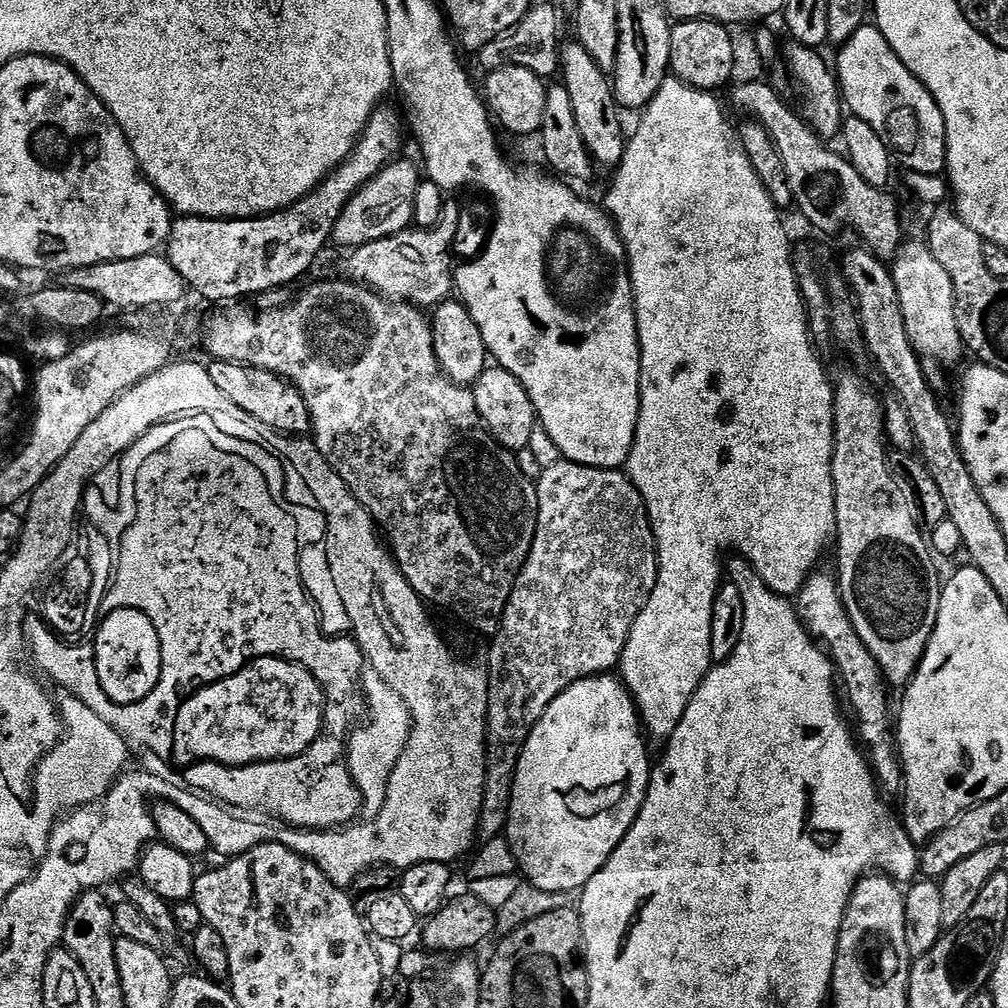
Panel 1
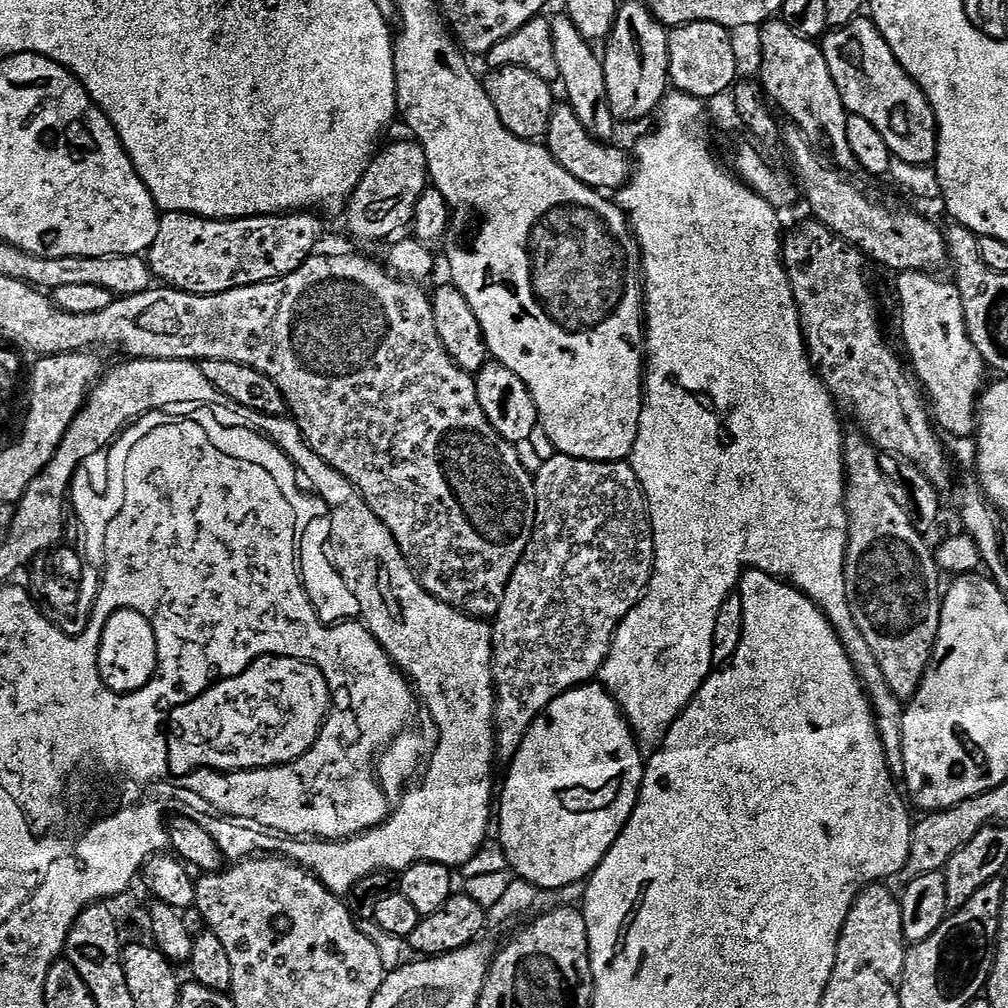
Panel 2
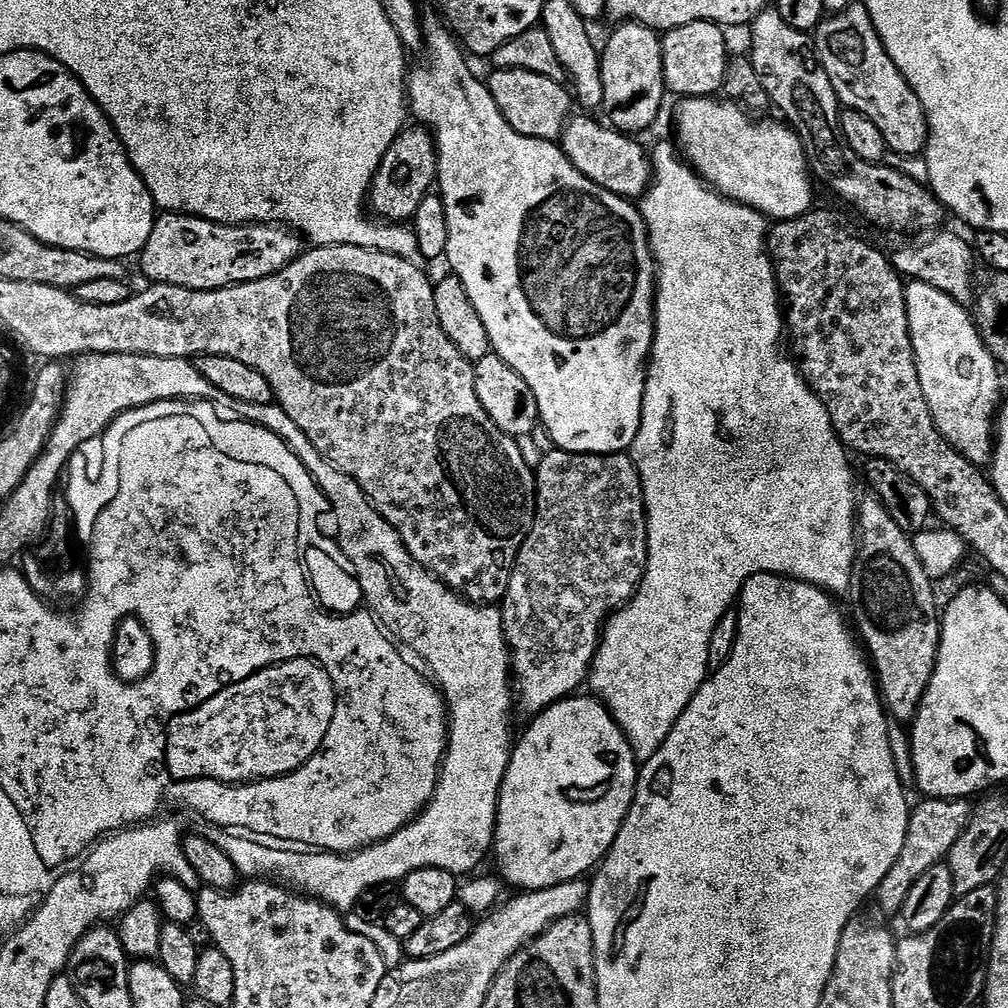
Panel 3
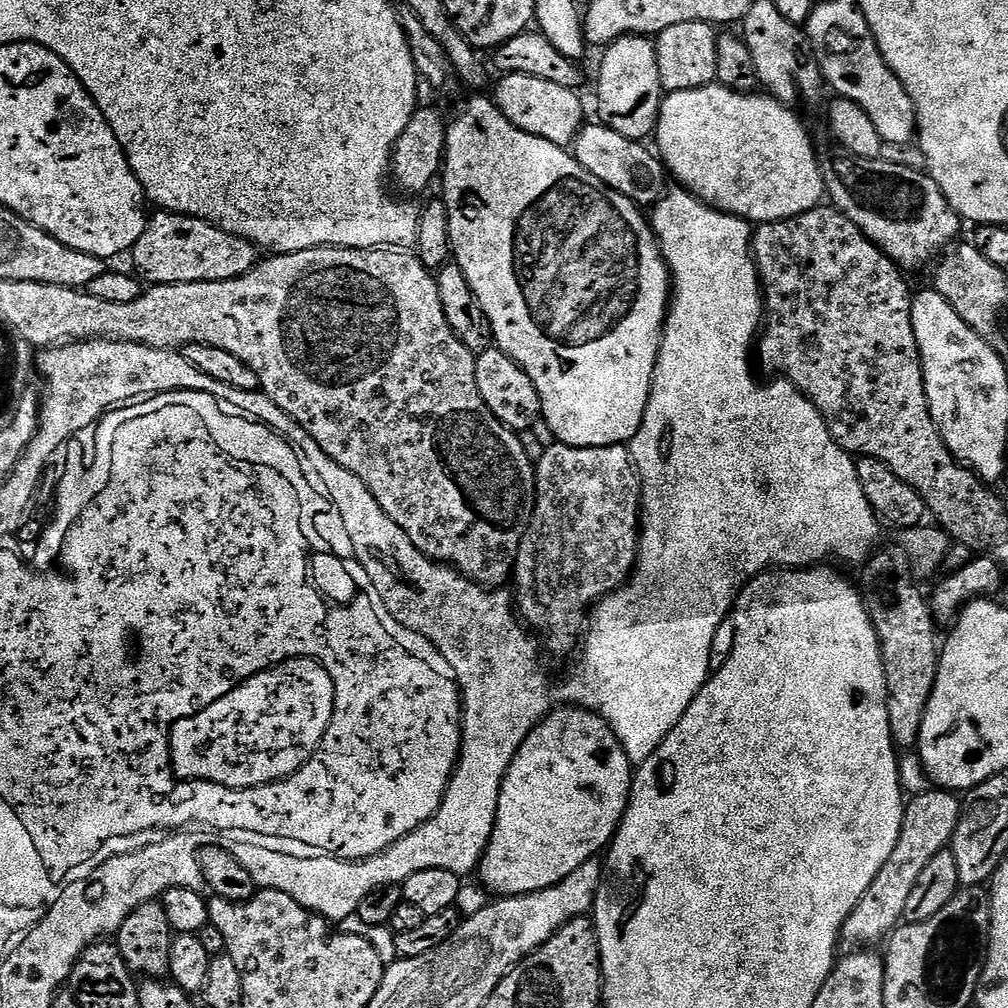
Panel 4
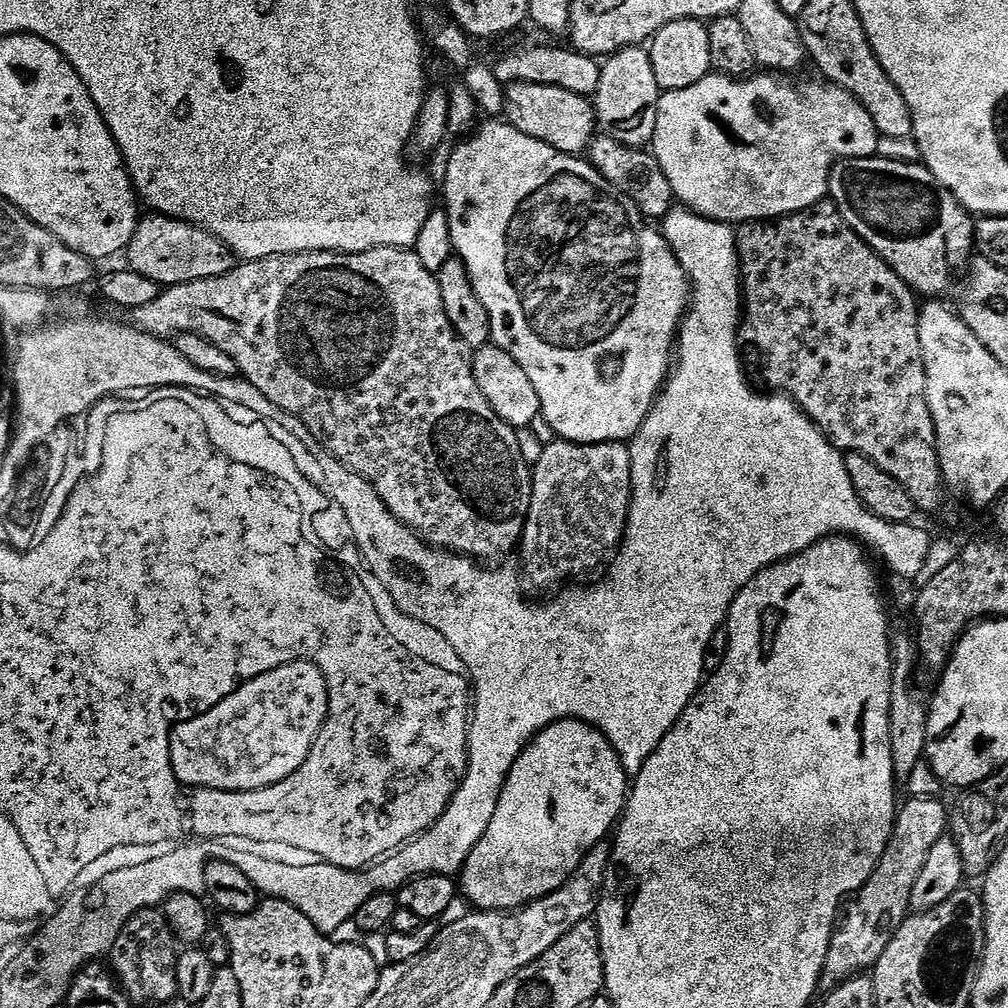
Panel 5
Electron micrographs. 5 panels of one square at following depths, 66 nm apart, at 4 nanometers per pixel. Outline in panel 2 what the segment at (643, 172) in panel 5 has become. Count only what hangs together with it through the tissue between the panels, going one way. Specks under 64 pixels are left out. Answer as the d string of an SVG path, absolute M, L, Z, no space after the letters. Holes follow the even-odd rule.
M560 102L553 107L552 117L546 133L548 153L566 170L566 174L574 174L578 182L597 190L619 190L632 178L633 161L620 148L611 148L611 143L596 140L578 122L574 110L567 102Z

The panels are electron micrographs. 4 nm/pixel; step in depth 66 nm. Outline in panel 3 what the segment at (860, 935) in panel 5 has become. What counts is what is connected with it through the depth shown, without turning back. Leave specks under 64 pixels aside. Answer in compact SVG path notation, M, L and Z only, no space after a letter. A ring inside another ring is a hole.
M921 799L921 804L911 809L908 817L908 833L906 842L902 842L902 854L898 854L898 862L890 866L886 878L876 888L874 900L880 903L884 912L899 913L900 908L906 902L906 894L910 894L914 882L930 870L930 866L941 863L947 857L948 852L962 838L962 830L968 828L972 821L973 805L967 799L962 800L930 800Z

